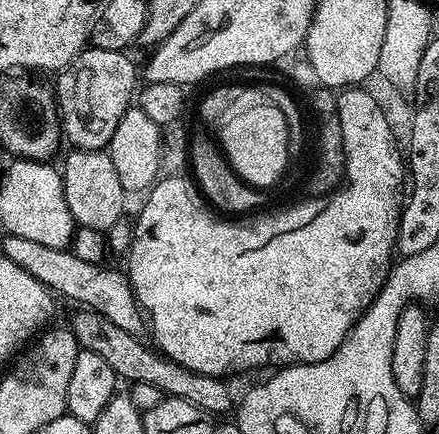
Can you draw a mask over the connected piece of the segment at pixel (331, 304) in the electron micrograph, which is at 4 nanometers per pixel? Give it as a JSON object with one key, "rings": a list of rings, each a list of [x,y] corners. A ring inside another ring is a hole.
{"rings":[[[357,85],[339,92],[337,98],[338,117],[341,118],[342,125],[342,141],[345,143],[345,153],[348,155],[348,191],[343,191],[341,195],[336,195],[336,200],[332,203],[313,203],[308,198],[305,198],[302,203],[296,203],[293,207],[288,207],[285,211],[276,211],[273,215],[264,215],[261,219],[256,219],[253,223],[240,223],[244,221],[232,221],[236,223],[227,223],[227,218],[221,217],[215,210],[210,209],[209,204],[190,186],[189,180],[184,175],[170,175],[161,178],[159,181],[152,184],[150,190],[143,196],[144,204],[140,207],[140,216],[135,216],[134,226],[132,229],[132,246],[126,252],[128,258],[128,267],[126,266],[126,274],[128,276],[128,284],[132,286],[132,292],[136,294],[136,301],[140,304],[145,316],[150,317],[150,331],[152,327],[151,342],[158,348],[159,354],[163,355],[165,359],[171,359],[173,363],[182,365],[186,369],[190,369],[194,373],[202,373],[203,375],[214,375],[217,377],[228,377],[224,375],[236,375],[239,371],[252,371],[255,367],[272,367],[268,369],[279,369],[289,366],[293,363],[317,363],[323,359],[328,359],[332,356],[338,348],[342,345],[344,338],[350,334],[352,327],[360,320],[364,310],[372,304],[373,298],[384,287],[384,280],[394,263],[394,252],[396,248],[392,246],[392,231],[398,231],[400,224],[396,221],[396,195],[400,195],[400,163],[396,163],[396,157],[400,154],[394,149],[392,144],[392,130],[390,125],[386,125],[386,117],[382,113],[382,109],[378,109],[378,104],[374,102],[374,97],[370,97],[370,93],[366,93],[363,86]]]}

